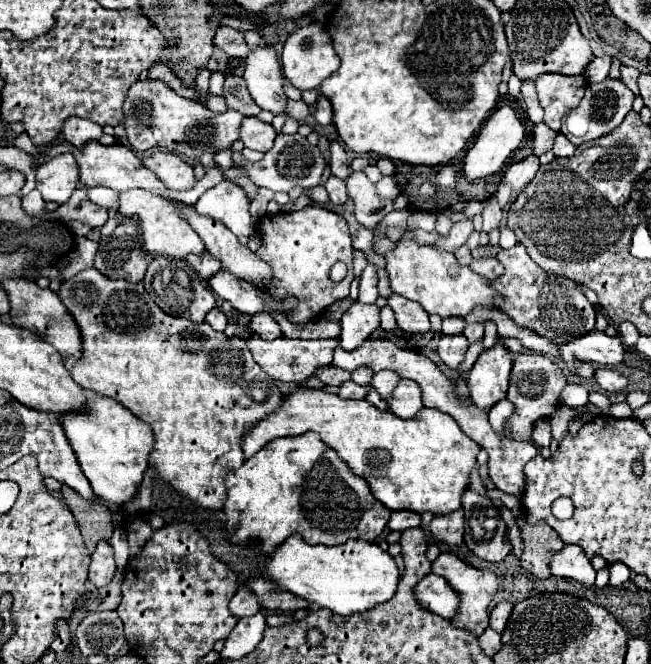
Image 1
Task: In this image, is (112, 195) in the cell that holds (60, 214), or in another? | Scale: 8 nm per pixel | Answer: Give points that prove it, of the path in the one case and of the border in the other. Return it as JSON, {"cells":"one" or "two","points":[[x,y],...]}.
{"cells":"two","points":[[86,188],[86,194],[93,203],[96,203],[98,206],[108,209]]}

